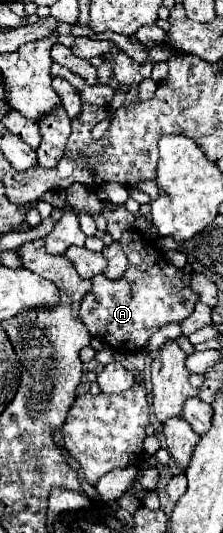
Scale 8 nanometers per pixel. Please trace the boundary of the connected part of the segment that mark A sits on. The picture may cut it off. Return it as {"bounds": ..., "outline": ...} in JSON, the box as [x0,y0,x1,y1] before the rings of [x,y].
{"bounds":[79,229,199,355],"outline":[[[135,229],[123,231],[119,243],[129,259],[125,275],[117,281],[95,275],[91,279],[91,293],[81,301],[79,317],[93,337],[105,339],[105,343],[109,343],[119,353],[131,355],[145,349],[151,335],[157,333],[163,325],[173,321],[181,323],[187,315],[191,315],[193,305],[199,301],[199,297],[189,287],[191,277],[173,267],[163,257],[163,253],[153,243],[139,237]]]}

